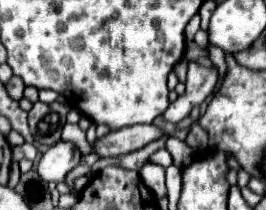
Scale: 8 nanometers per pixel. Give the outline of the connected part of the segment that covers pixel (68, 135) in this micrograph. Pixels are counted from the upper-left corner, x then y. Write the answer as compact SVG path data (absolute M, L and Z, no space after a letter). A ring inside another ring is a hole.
M65 124L62 128L62 140L72 142L82 155L88 155L92 152L92 147L86 139L86 133L78 128L78 125Z

